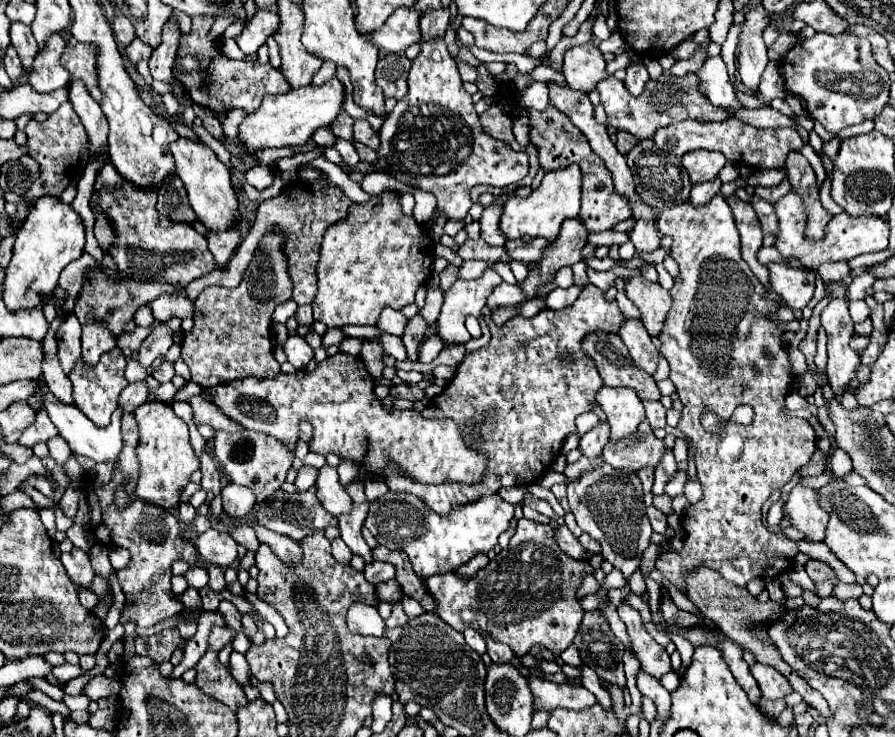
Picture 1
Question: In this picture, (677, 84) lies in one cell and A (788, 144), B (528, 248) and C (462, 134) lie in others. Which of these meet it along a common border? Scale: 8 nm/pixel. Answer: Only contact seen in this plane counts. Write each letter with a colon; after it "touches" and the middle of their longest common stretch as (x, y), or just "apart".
A: touches (691, 119)
B: apart
C: apart

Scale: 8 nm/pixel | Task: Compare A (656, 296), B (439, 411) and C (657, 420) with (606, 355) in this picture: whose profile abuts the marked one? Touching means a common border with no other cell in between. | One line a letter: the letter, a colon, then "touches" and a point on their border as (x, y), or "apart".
A: apart
B: touches (590, 356)
C: touches (650, 400)

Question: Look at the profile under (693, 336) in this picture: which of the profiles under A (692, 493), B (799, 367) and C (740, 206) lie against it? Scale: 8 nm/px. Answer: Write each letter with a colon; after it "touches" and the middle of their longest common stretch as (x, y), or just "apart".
A: touches (701, 491)
B: touches (790, 364)
C: touches (740, 246)

